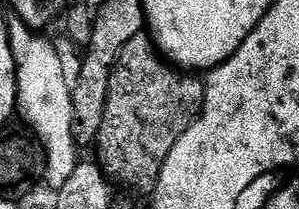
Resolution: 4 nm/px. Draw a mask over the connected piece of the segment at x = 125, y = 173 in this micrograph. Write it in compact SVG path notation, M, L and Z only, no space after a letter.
M151 35L135 36L122 46L118 58L112 64L106 114L94 141L95 159L109 181L117 180L128 188L137 188L140 192L146 191L145 193L155 189L162 166L170 150L174 150L174 142L178 142L178 138L182 138L182 134L186 134L188 127L200 117L204 105L205 81L196 76L199 75L165 62Z

